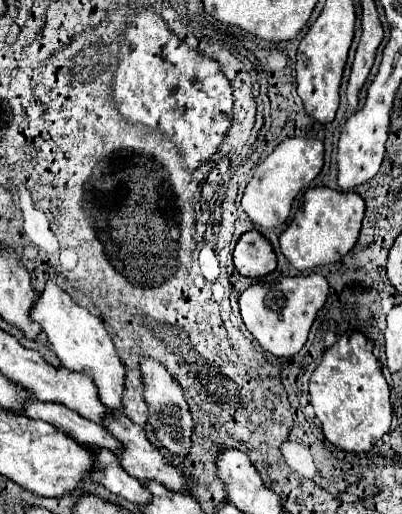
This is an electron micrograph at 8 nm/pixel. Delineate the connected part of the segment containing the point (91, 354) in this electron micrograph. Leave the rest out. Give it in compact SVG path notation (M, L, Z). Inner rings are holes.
M47 281L45 289L39 293L31 307L31 319L41 325L41 331L45 333L51 351L57 355L59 363L69 371L79 371L93 377L93 383L99 389L101 403L109 409L121 407L121 393L125 383L125 367L121 365L121 359L117 357L115 345L103 327L101 319L91 315L85 307L77 305L69 293L65 293L57 283Z

